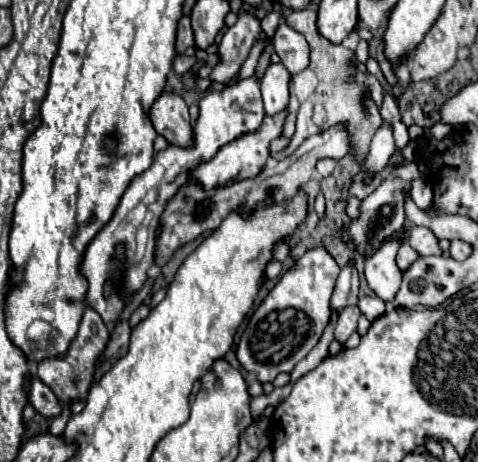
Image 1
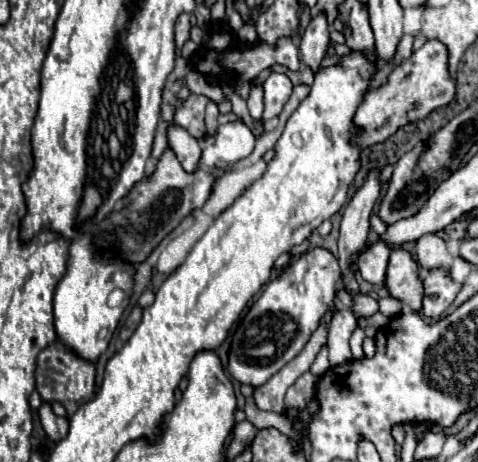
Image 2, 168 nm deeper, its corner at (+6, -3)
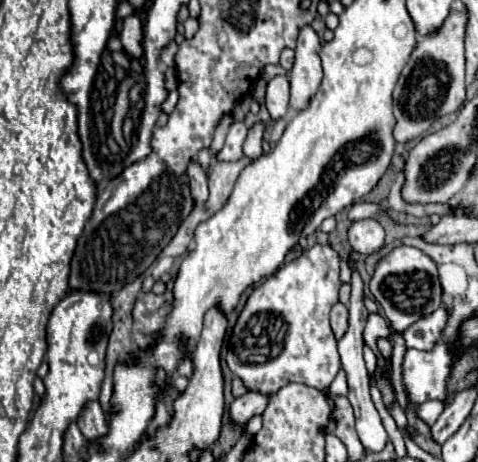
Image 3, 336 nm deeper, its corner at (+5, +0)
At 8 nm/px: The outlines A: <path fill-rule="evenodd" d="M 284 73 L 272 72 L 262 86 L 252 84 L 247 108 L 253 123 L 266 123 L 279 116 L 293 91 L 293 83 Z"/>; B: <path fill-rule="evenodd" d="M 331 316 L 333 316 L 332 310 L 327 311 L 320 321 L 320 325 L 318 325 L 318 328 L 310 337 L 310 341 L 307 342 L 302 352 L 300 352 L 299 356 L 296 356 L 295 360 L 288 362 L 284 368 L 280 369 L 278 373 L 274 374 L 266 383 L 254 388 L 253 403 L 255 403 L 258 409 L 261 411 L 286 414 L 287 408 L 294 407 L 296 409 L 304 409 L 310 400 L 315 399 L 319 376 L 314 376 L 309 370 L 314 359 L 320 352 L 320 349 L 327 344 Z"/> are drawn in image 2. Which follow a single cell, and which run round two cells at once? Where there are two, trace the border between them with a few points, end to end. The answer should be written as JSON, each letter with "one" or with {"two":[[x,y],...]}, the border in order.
{"A":{"two":[[261,86],[262,120],[264,122]]},"B":{"two":[[309,371],[305,371],[285,392],[284,403],[287,407]]}}

